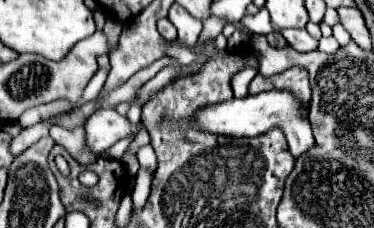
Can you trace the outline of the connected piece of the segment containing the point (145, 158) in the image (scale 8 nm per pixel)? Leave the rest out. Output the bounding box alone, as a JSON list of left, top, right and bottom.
[137,145,157,169]

